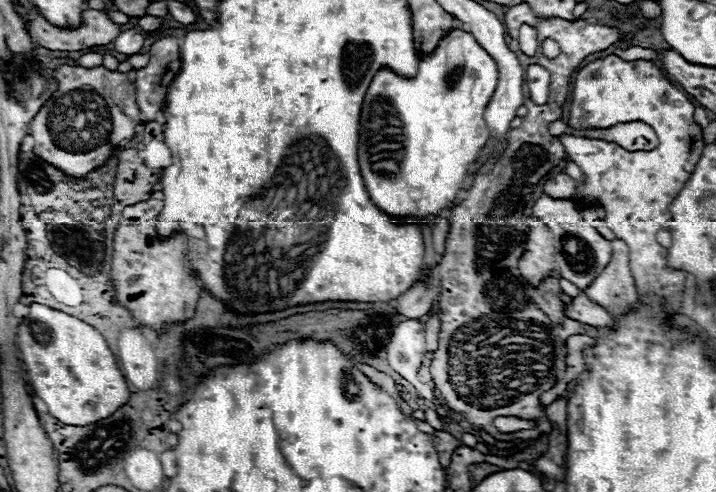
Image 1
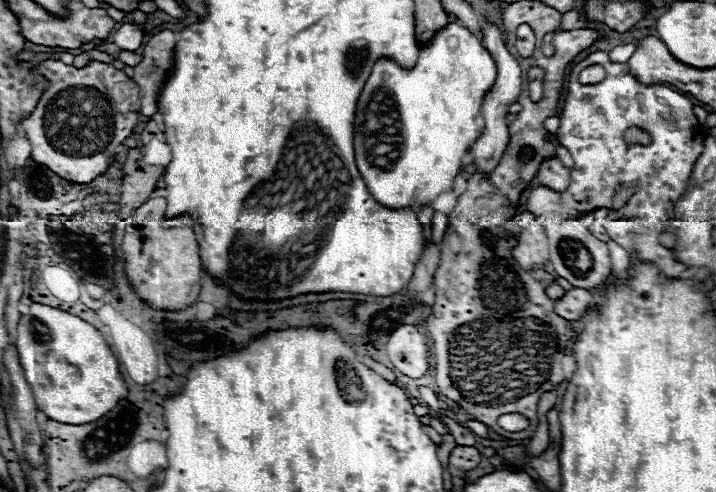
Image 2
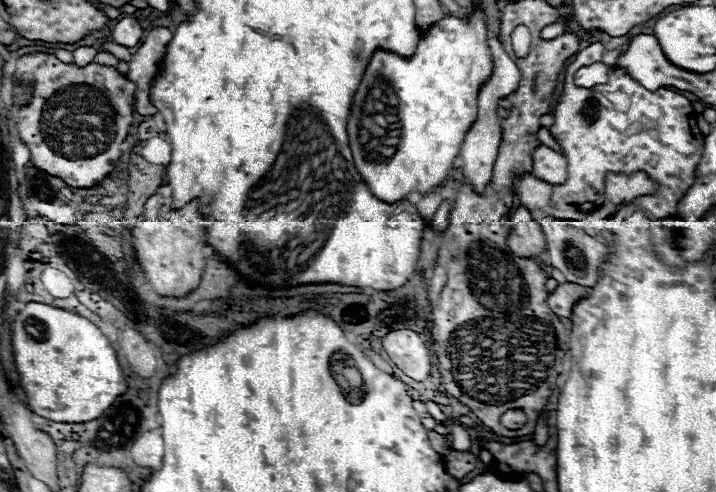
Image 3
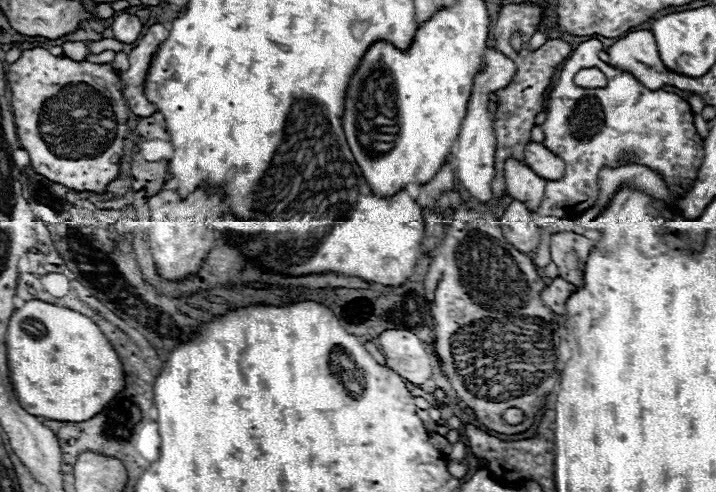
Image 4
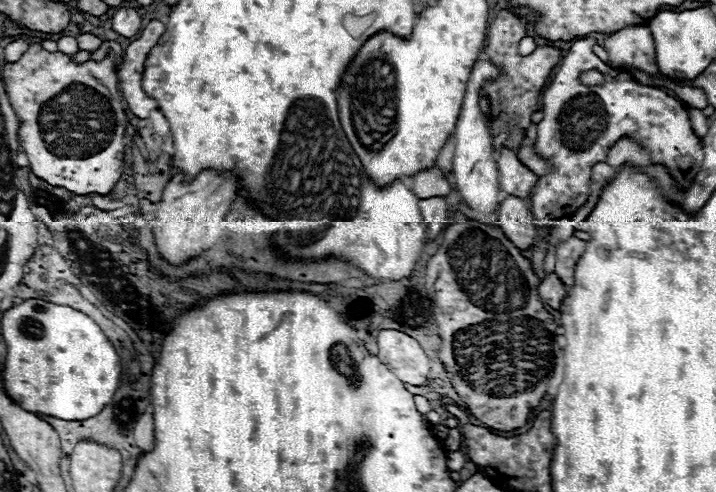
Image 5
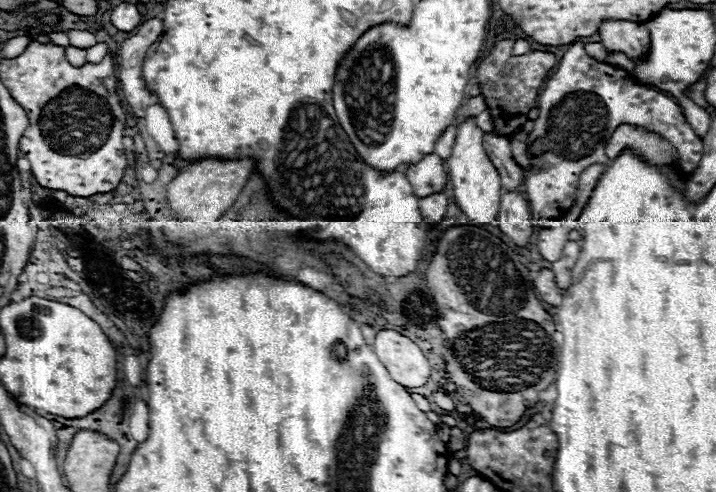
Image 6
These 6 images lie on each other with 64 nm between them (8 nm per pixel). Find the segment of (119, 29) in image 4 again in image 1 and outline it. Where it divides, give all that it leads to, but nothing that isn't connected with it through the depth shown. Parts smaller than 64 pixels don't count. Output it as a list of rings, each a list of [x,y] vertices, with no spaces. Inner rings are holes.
[[[124,30],[116,40],[114,40],[114,50],[118,50],[124,56],[138,54],[144,46],[144,36],[138,34],[136,30]]]

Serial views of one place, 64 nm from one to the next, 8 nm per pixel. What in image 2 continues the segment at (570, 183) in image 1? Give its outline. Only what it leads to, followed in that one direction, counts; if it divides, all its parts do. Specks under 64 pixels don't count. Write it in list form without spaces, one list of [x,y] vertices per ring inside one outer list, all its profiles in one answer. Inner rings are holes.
[[[554,158],[554,160],[548,160],[540,168],[540,174],[536,174],[534,182],[542,184],[554,192],[564,192],[570,186],[570,172],[560,164],[558,158]]]

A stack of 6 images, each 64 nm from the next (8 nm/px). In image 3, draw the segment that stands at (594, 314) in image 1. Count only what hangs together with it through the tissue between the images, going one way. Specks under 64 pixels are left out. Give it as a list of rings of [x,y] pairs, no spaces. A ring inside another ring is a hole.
[[[566,282],[566,284],[560,284],[550,296],[548,296],[548,306],[552,308],[554,314],[562,316],[562,318],[572,318],[572,308],[574,304],[584,298],[588,294],[588,288],[584,286],[578,286],[578,284],[572,284],[572,282]]]

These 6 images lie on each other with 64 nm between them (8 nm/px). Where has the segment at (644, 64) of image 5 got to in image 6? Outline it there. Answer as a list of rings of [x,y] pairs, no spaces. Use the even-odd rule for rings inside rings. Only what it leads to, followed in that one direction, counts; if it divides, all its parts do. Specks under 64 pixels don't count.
[[[602,22],[600,38],[608,52],[622,52],[632,62],[642,60],[650,52],[650,32],[636,22]]]

